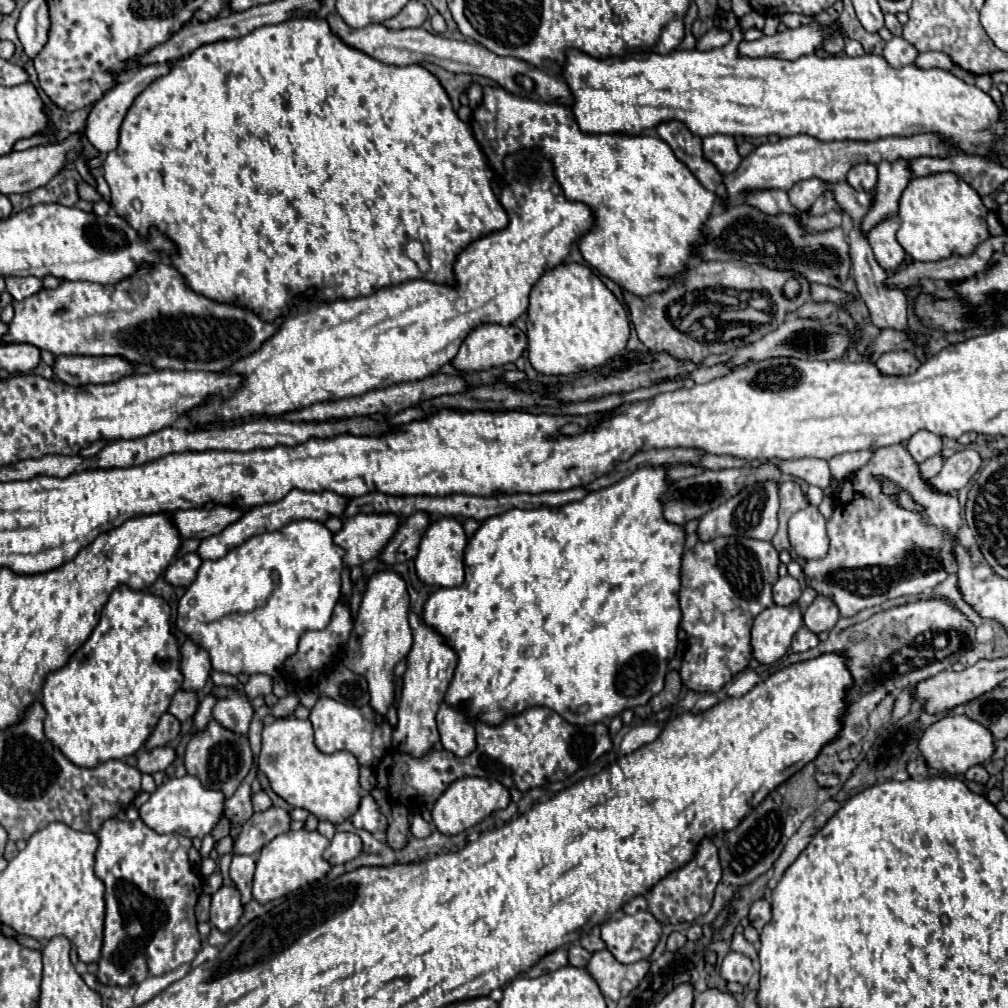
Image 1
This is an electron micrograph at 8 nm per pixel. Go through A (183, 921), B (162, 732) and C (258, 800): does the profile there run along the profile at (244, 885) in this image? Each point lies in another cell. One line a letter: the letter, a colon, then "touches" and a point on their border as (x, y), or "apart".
A: apart
B: apart
C: apart

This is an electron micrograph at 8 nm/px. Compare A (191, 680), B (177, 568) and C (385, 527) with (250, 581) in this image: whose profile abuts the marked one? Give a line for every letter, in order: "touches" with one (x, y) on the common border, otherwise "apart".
A: touches (204, 651)
B: touches (195, 576)
C: touches (340, 548)

